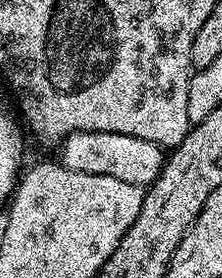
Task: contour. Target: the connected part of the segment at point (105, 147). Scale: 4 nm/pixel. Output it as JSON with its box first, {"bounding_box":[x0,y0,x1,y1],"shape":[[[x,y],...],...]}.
{"bounding_box":[60,131,166,187],"shape":[[[87,131],[72,133],[60,142],[60,164],[71,171],[79,171],[87,175],[111,175],[111,179],[123,179],[123,183],[131,183],[148,187],[161,174],[166,154],[161,154],[162,146],[155,141],[139,139],[135,135],[108,133],[107,131]]]}

